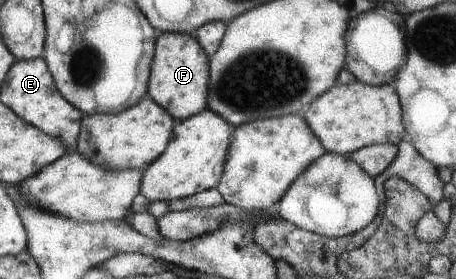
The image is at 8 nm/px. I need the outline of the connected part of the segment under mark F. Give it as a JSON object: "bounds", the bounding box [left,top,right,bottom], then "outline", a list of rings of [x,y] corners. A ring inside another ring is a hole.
{"bounds":[147,32,209,121],"outline":[[[161,32],[155,44],[150,67],[147,97],[165,108],[177,121],[207,109],[209,59],[195,36],[186,33]]]}

